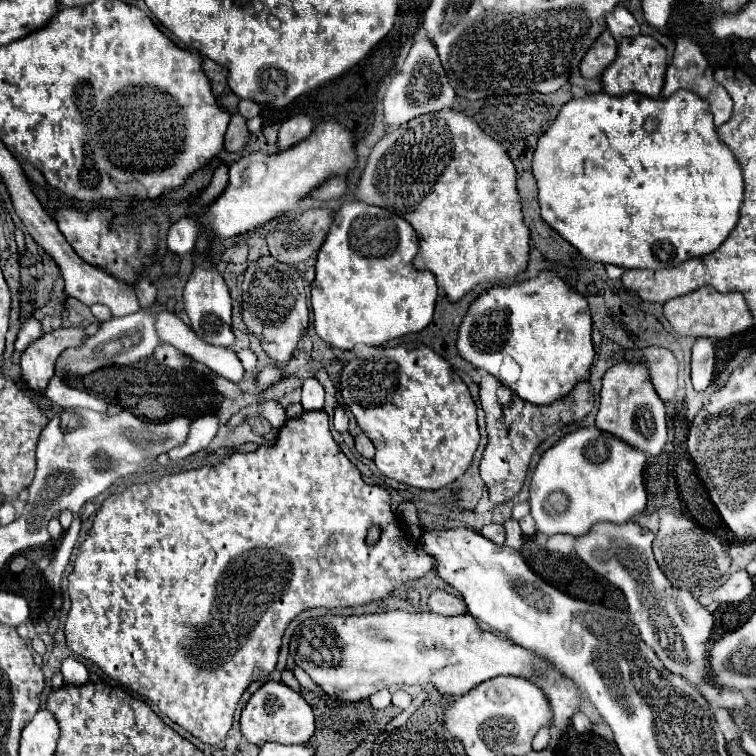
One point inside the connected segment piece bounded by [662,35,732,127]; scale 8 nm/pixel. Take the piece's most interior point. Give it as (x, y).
(690, 70)

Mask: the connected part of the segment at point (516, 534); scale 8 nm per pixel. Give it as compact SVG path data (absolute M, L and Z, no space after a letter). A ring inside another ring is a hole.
M508 519L508 521L504 523L504 527L506 527L506 541L504 541L504 547L510 547L510 549L514 549L514 551L520 551L524 540L518 521Z

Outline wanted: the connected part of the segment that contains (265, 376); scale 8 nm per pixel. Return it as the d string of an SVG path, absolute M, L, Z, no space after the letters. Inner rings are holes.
M268 365L266 369L262 369L262 371L258 373L260 389L262 389L264 385L268 385L268 383L276 383L276 381L280 379L280 375L282 375L282 369L278 369L278 367L274 367L274 365Z

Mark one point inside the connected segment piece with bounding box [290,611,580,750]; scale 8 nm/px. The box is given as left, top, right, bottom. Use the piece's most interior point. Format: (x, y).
(349, 657)

